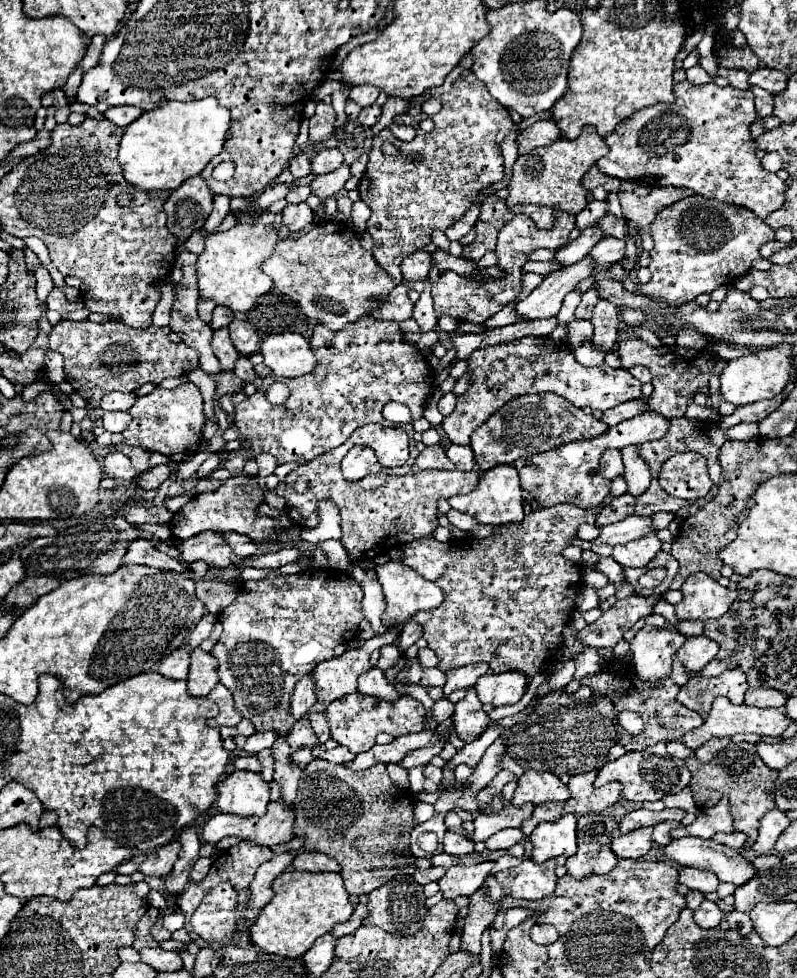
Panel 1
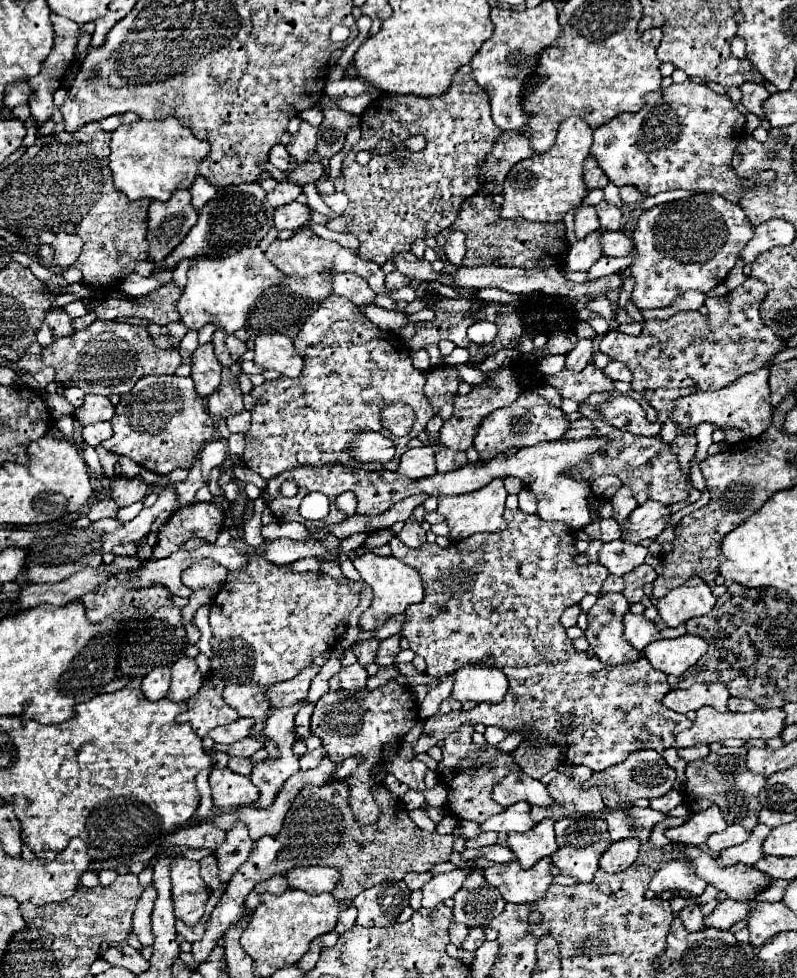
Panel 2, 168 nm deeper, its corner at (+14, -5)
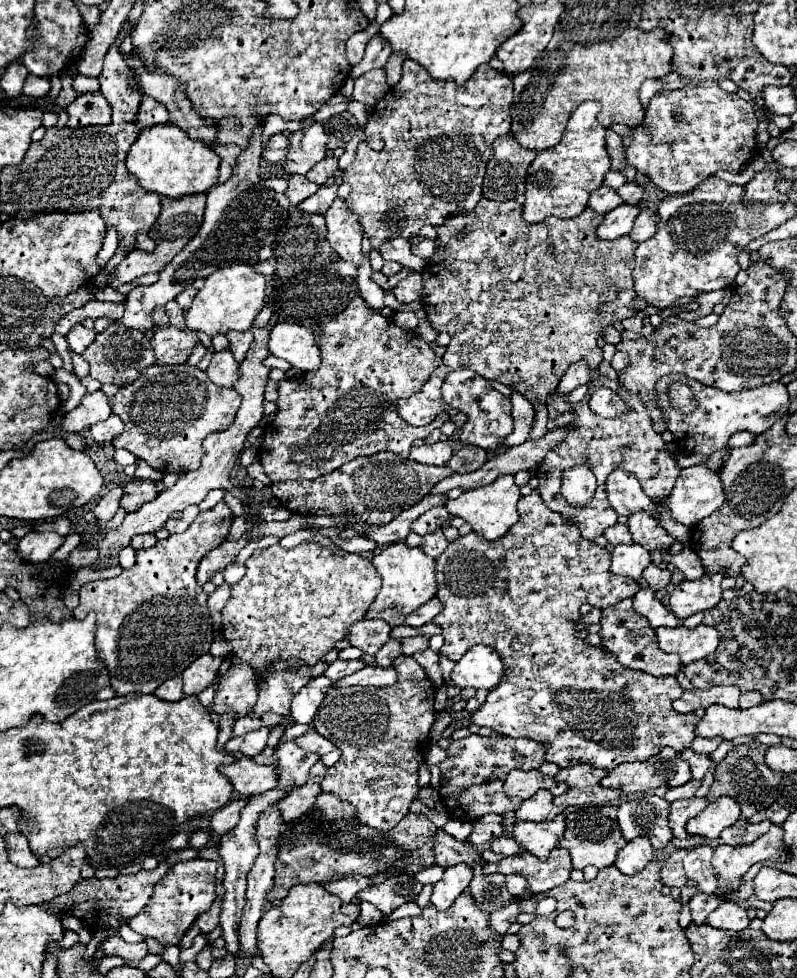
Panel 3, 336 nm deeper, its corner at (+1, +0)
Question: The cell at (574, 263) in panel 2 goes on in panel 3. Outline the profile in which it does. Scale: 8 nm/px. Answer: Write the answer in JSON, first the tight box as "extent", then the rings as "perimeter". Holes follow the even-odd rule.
{"extent":[598,204,640,238],"perimeter":[[[622,204],[616,210],[610,210],[602,222],[602,226],[598,228],[598,236],[600,238],[620,238],[624,234],[630,234],[634,218],[638,216],[640,206],[632,206],[632,204]]]}

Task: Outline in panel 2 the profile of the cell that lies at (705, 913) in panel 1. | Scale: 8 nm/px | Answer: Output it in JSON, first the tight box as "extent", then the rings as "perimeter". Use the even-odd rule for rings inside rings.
{"extent":[679,903,703,931],"perimeter":[[[697,903],[693,905],[687,905],[681,913],[679,913],[683,925],[687,927],[687,931],[699,931],[703,929],[703,915],[701,915],[701,909]]]}

